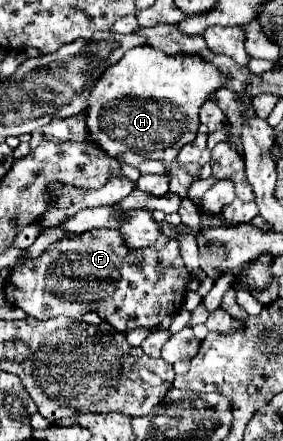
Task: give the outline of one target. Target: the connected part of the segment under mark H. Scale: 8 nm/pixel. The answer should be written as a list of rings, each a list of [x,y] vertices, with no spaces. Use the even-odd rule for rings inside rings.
[[[136,46],[96,80],[88,96],[90,140],[110,156],[130,150],[150,160],[172,162],[184,144],[194,142],[200,126],[198,110],[210,94],[224,86],[226,78],[198,54],[168,56],[152,46]]]

